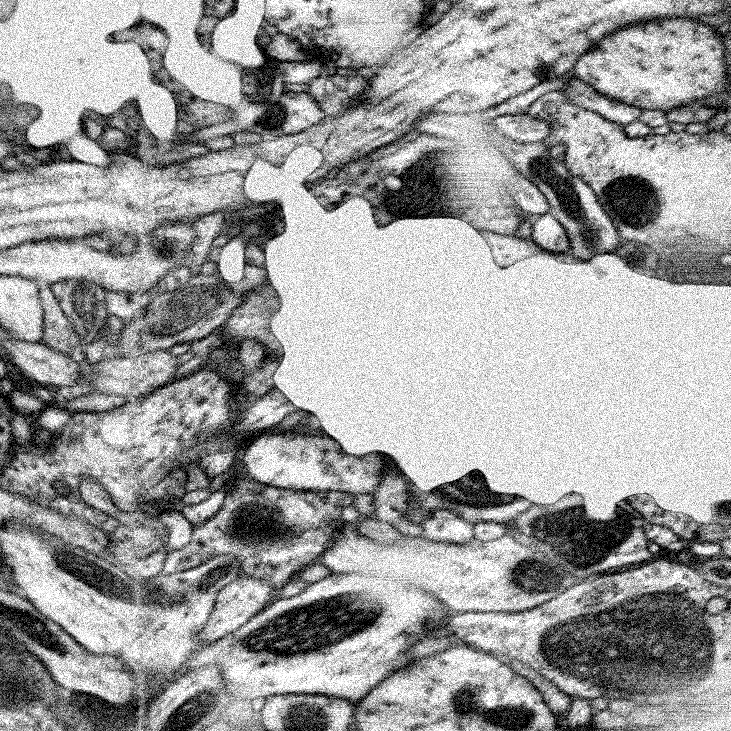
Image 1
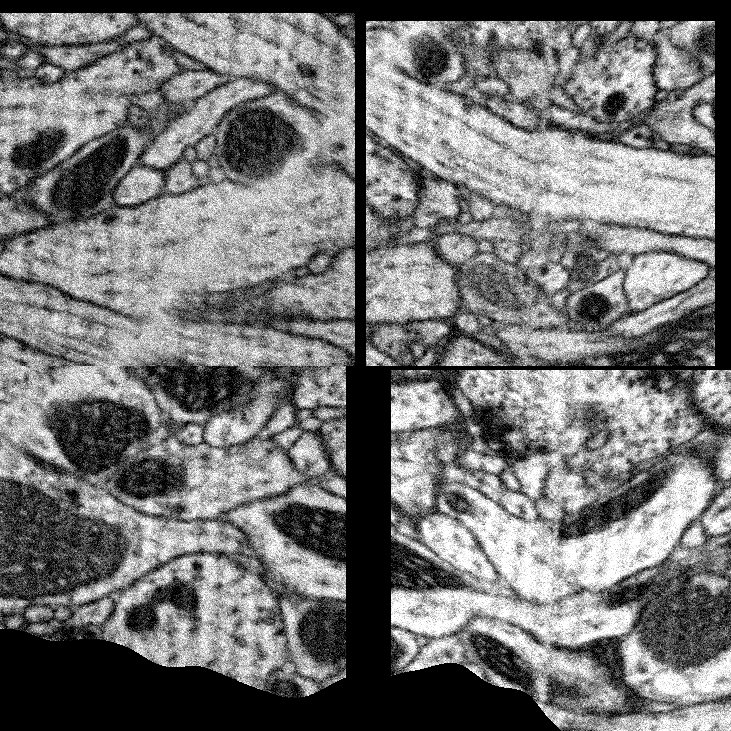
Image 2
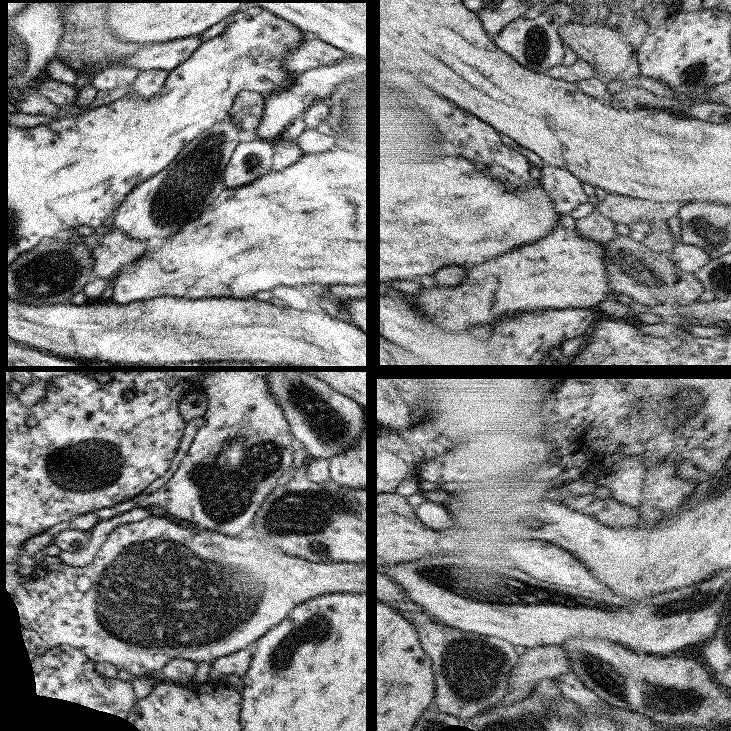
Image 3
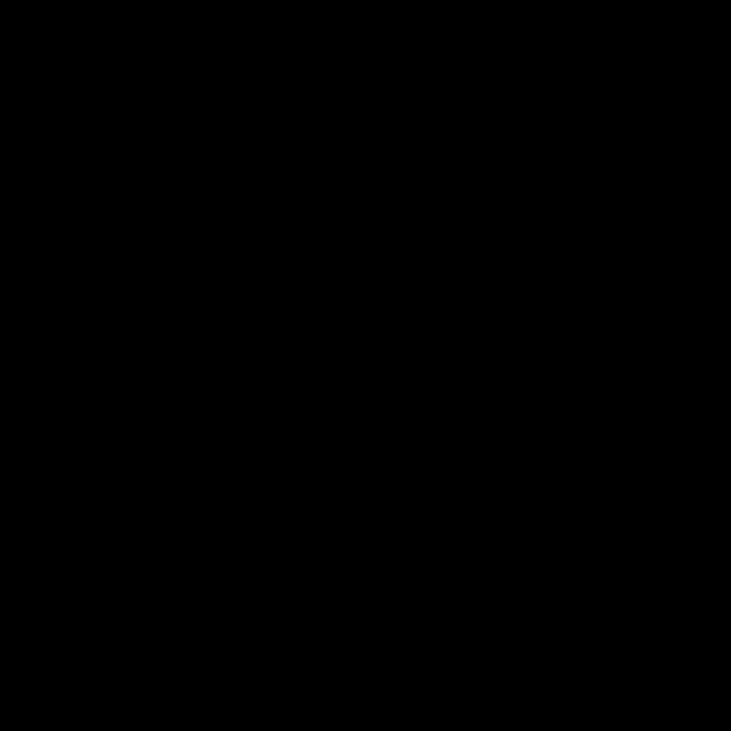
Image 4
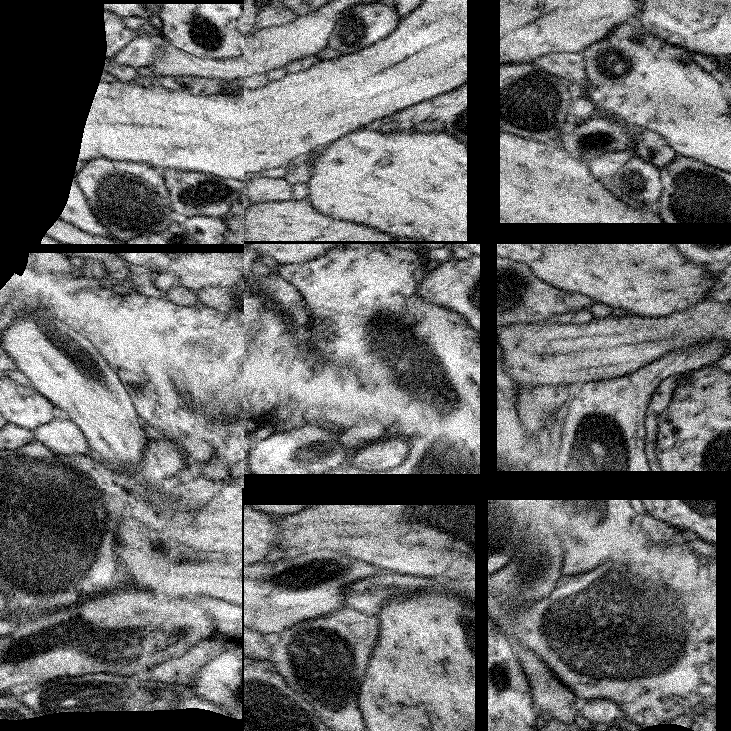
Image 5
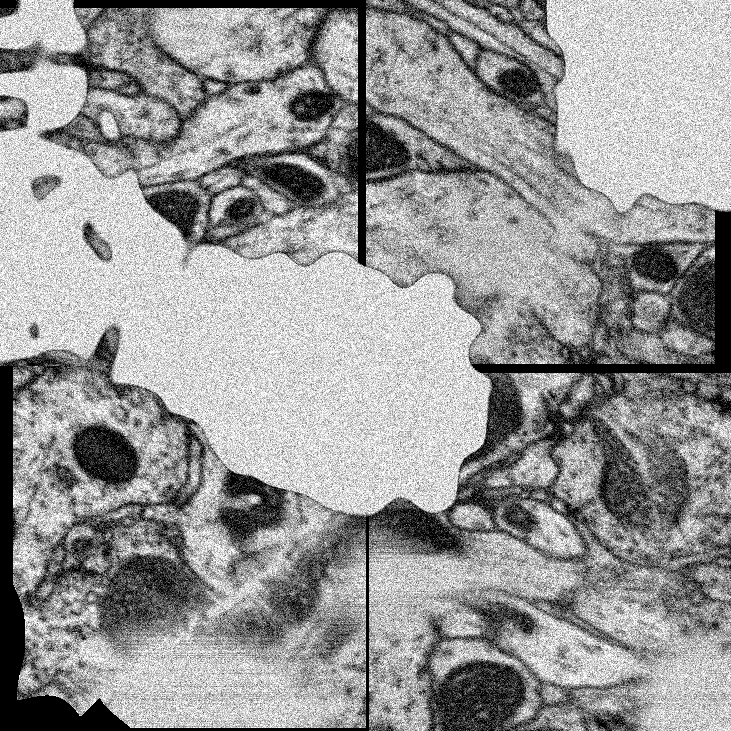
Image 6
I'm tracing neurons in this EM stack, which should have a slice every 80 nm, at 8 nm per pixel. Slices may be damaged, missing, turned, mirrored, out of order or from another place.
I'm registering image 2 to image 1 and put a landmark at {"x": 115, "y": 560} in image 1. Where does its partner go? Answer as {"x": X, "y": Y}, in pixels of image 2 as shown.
{"x": 579, "y": 501}

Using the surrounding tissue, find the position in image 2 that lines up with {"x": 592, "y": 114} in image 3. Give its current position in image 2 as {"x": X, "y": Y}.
{"x": 494, "y": 131}

